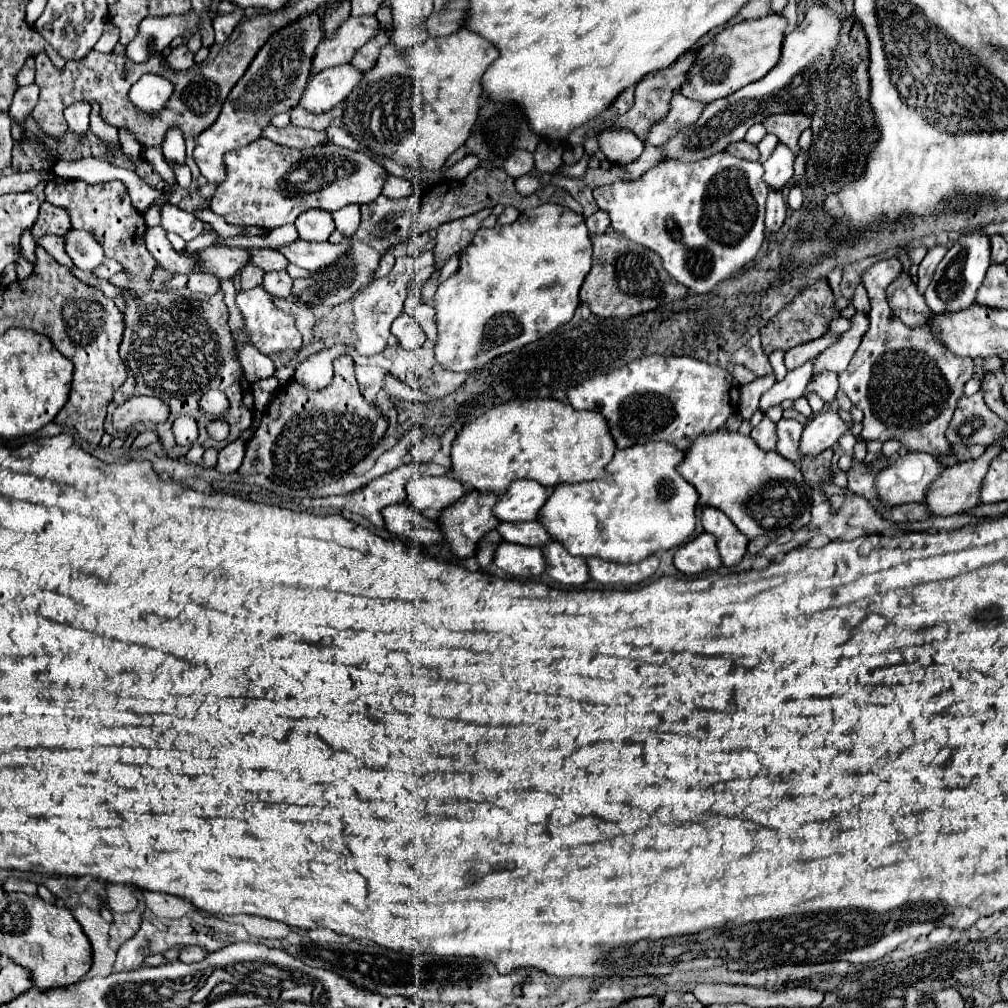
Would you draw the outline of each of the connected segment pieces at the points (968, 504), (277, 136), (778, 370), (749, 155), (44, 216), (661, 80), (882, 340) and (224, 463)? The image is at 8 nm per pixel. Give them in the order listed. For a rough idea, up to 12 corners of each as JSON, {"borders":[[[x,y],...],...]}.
{"borders":[[[996,441],[974,461],[946,467],[922,503],[934,517],[966,513],[978,505],[978,489]],[[268,125],[262,137],[296,149],[326,143],[322,131]],[[784,351],[772,353],[772,367],[776,379],[788,373],[784,365]],[[746,141],[730,143],[726,151],[734,157],[756,161],[758,149]],[[42,203],[32,227],[34,239],[62,235],[70,227],[64,209]],[[686,53],[674,65],[636,85],[632,109],[616,121],[642,141],[670,107],[696,61]],[[896,257],[862,283],[870,327],[840,375],[864,441],[952,453],[974,361],[886,303]],[[246,429],[228,443],[220,455],[216,469],[234,473],[242,465],[246,443],[254,431]]]}

